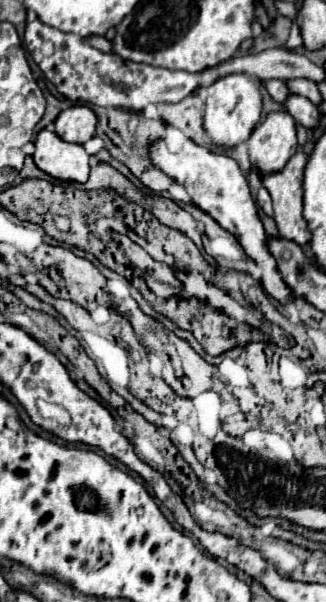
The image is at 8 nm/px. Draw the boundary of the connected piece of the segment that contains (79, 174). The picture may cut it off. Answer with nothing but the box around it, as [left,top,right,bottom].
[32,130,90,184]

